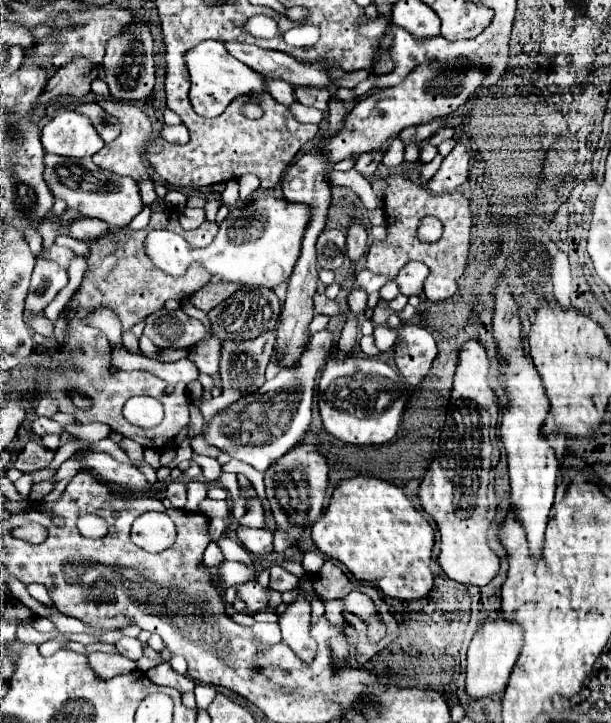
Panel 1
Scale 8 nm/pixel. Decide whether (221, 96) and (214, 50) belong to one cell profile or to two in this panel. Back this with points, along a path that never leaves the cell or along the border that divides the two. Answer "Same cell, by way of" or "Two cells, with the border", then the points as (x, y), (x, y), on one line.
Same cell, by way of (214, 73)

